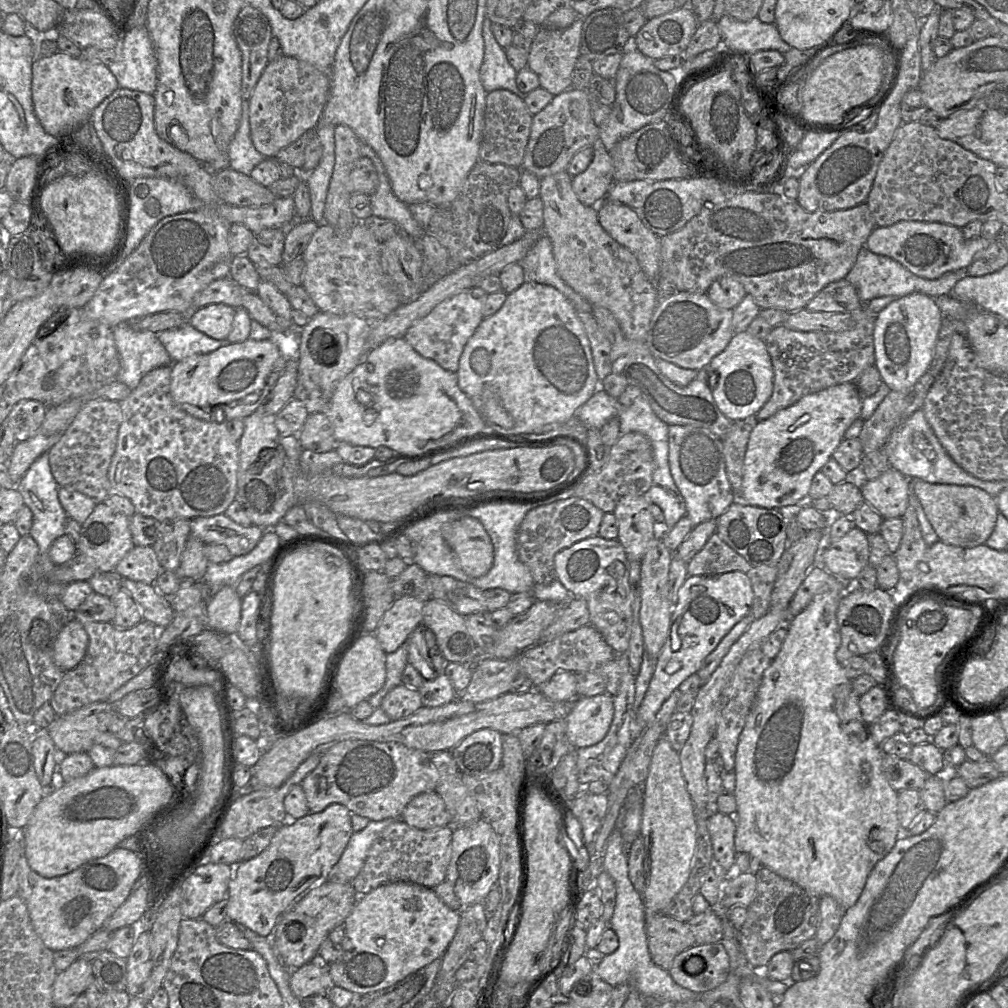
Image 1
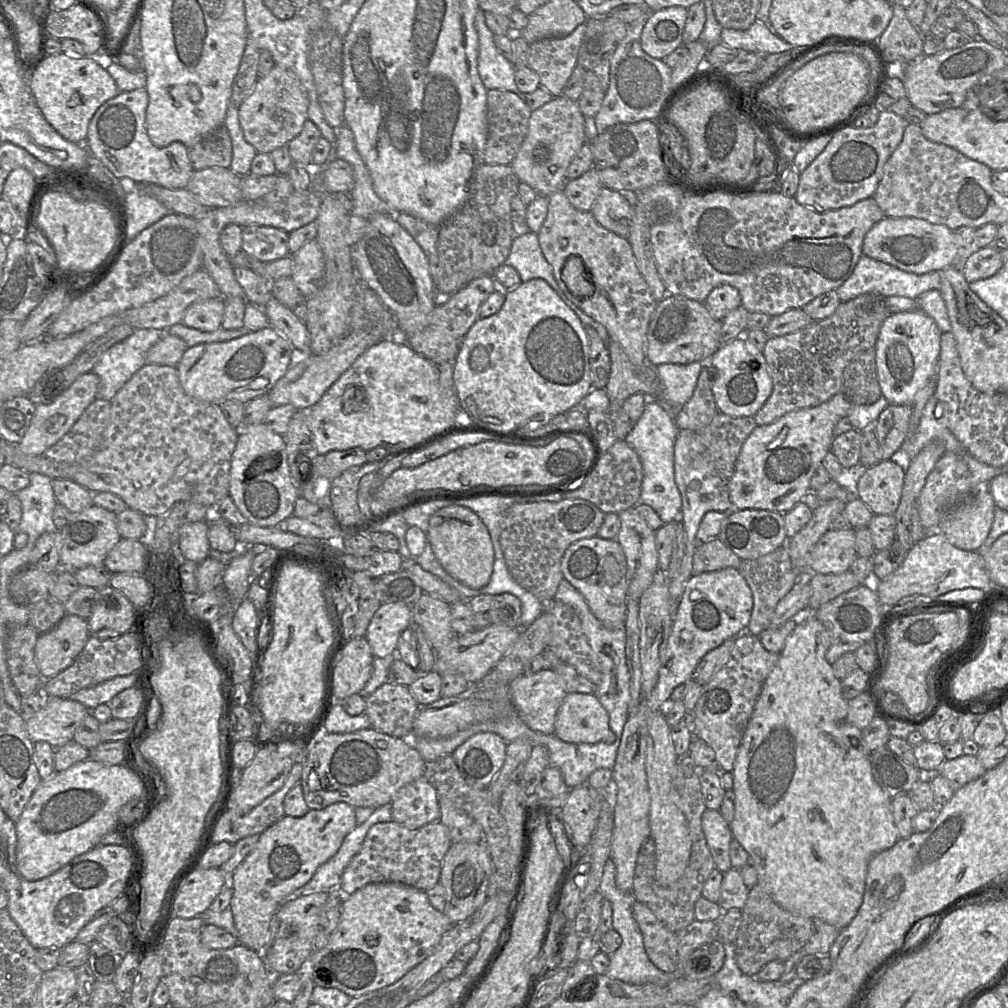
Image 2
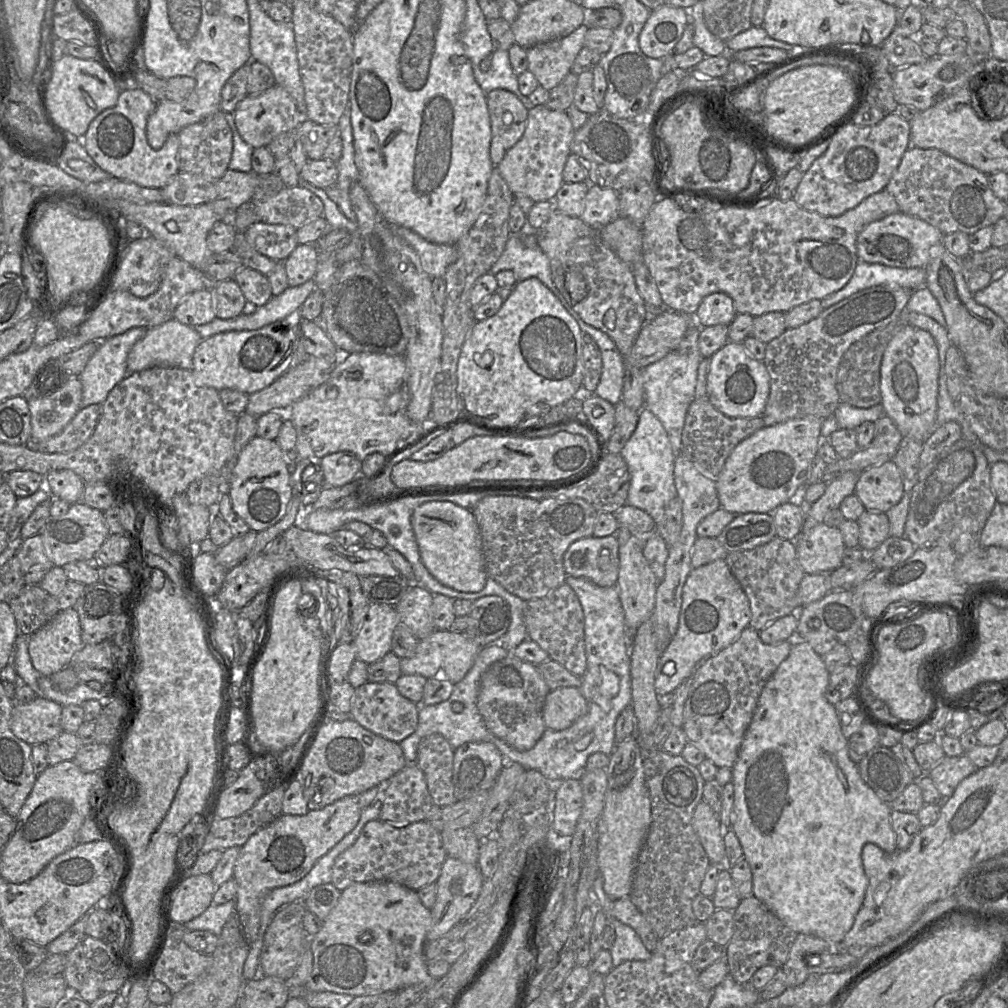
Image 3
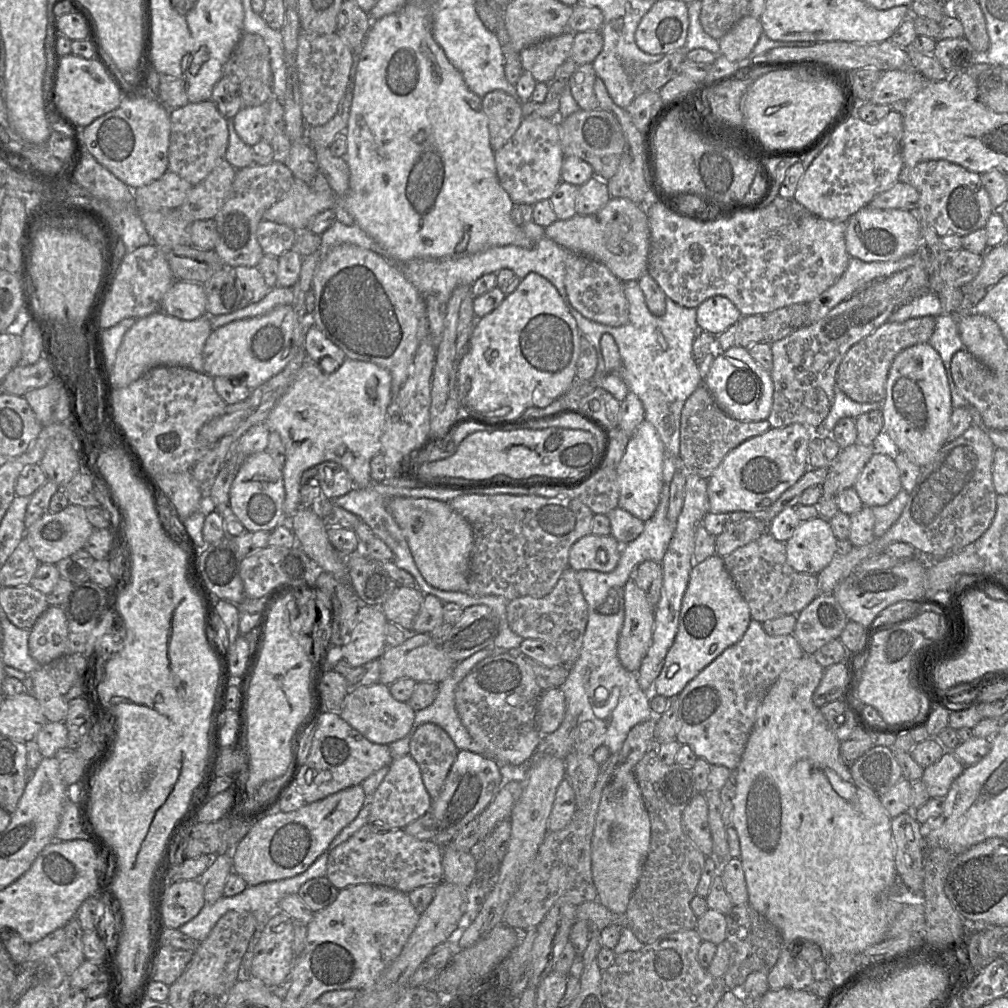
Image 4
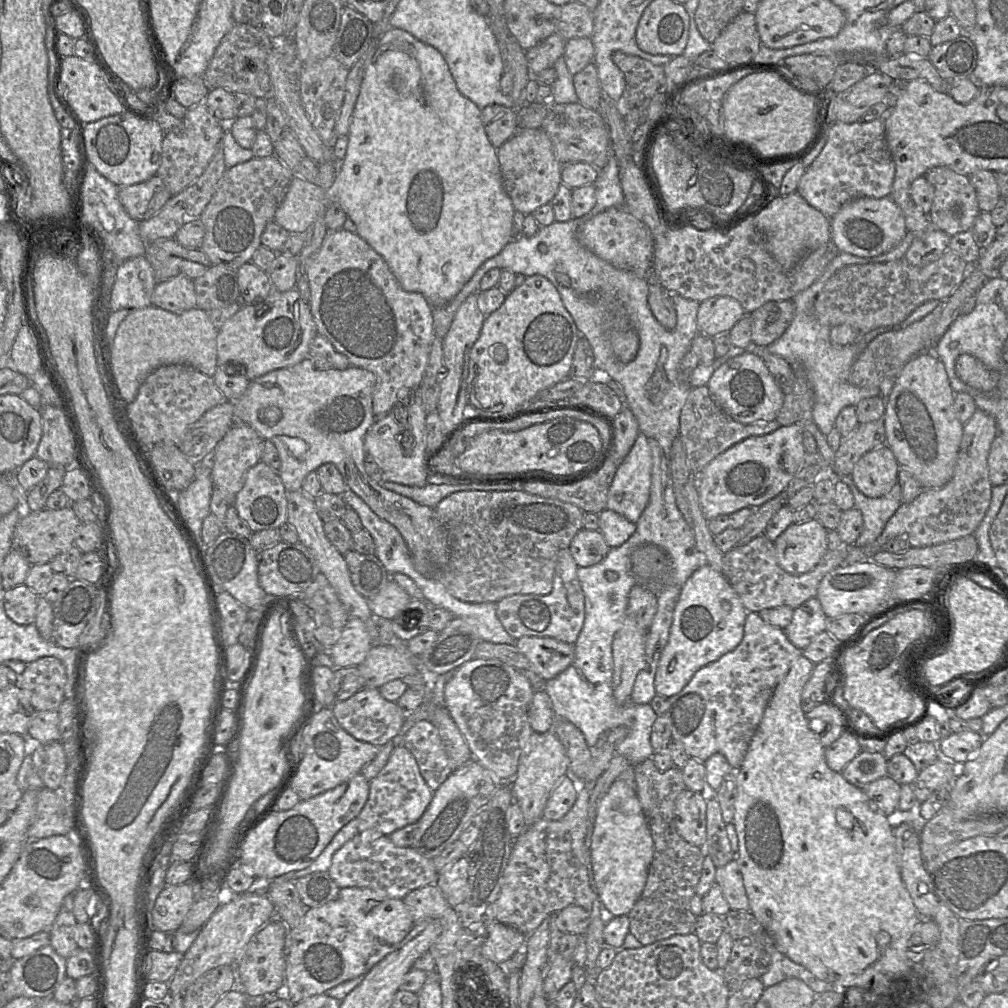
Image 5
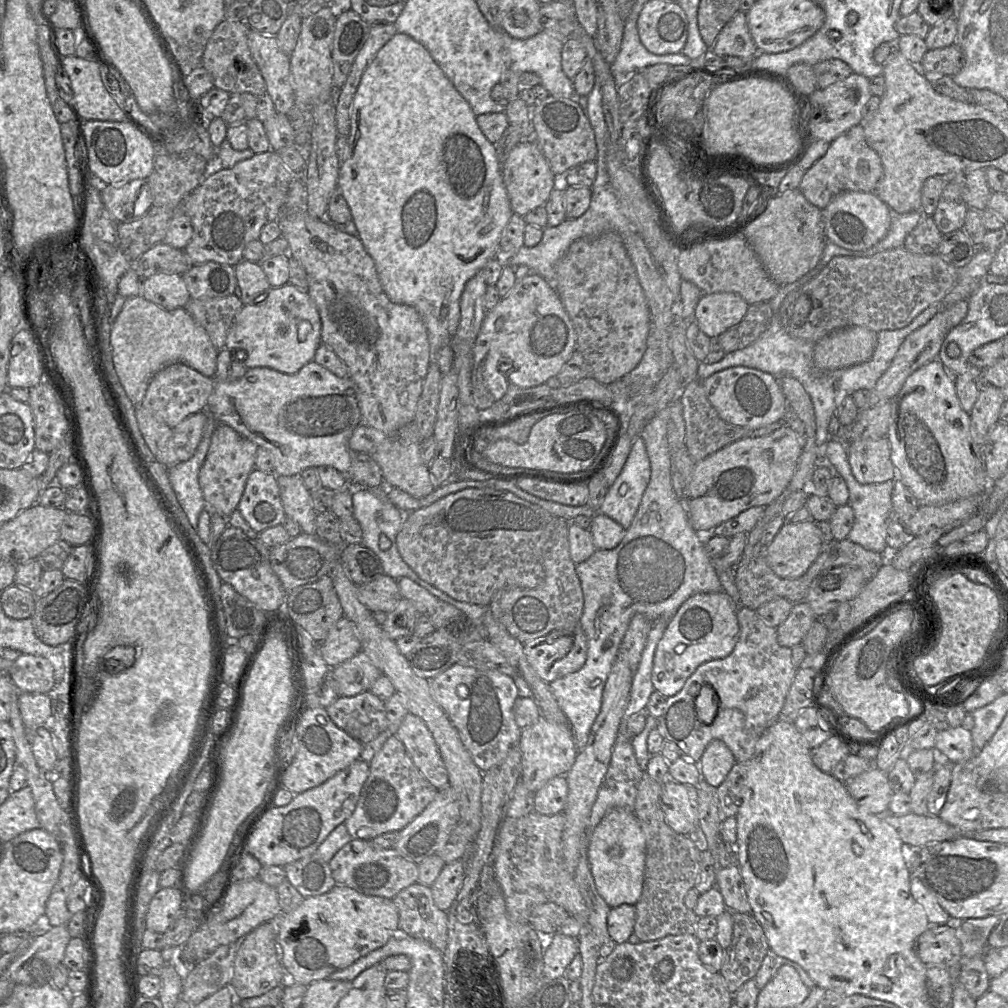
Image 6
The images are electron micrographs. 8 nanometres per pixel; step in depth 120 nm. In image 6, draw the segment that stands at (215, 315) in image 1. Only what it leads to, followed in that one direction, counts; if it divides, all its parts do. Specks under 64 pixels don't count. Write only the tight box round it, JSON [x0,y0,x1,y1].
[141,273,190,310]

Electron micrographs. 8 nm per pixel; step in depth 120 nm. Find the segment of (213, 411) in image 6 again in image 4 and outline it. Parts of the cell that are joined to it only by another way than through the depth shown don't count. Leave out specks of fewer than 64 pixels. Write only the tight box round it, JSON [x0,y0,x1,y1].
[264,358,474,593]

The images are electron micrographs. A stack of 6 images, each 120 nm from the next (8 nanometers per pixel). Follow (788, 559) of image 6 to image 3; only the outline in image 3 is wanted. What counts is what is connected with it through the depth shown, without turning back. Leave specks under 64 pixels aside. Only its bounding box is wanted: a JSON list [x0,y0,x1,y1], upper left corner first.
[794,523,846,574]

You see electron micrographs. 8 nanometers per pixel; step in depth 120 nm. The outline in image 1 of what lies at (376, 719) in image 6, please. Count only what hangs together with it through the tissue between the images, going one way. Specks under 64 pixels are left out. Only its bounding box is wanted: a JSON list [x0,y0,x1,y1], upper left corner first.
[380,684,423,721]

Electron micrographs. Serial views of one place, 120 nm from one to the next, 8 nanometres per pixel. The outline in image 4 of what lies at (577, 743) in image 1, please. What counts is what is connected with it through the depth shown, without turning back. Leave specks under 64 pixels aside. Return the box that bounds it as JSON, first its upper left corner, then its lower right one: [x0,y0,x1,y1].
[537,687,566,735]

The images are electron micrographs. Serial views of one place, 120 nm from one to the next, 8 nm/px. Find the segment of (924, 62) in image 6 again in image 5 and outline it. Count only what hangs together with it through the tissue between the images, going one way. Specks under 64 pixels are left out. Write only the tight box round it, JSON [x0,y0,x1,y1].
[928,34,977,79]

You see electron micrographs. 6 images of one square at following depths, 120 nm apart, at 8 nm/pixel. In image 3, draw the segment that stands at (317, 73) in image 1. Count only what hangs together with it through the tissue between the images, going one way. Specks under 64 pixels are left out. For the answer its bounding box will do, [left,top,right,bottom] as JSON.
[234,85,306,148]

